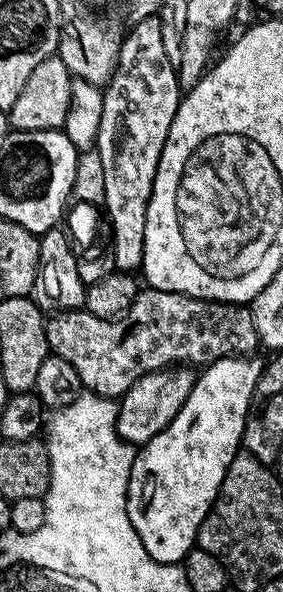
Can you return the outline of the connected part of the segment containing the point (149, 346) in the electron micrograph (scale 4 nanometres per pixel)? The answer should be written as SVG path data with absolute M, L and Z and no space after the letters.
M148 287L138 292L128 311L112 321L99 319L99 315L91 315L84 307L54 312L46 320L45 334L50 354L67 359L88 392L114 399L124 397L126 391L148 373L170 367L204 367L224 357L252 354L256 350L253 348L259 345L252 308L241 303L204 301L202 297L188 297Z

